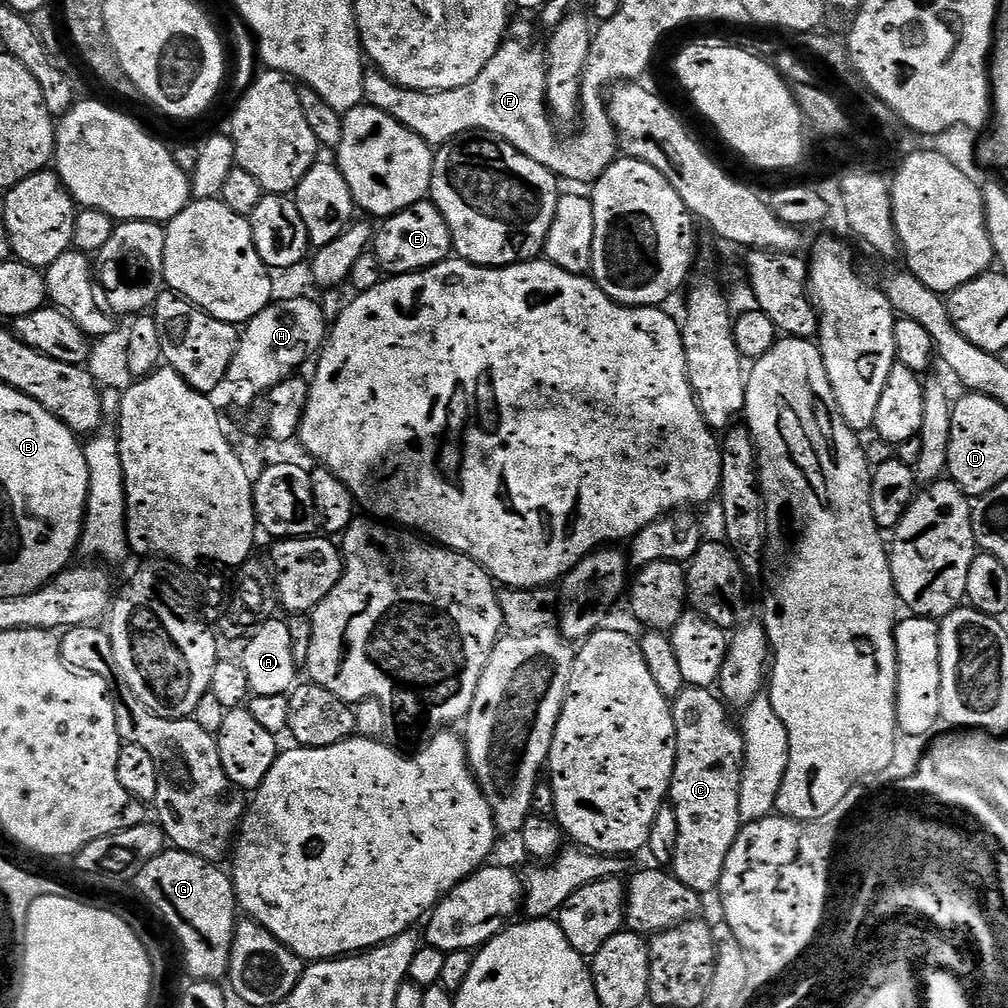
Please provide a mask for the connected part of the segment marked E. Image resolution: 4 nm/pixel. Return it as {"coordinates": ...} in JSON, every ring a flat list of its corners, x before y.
{"coordinates":[[431,199,420,200,413,208,387,217,381,224,384,225,374,232,374,251,385,273,404,276,408,272,422,272,453,255,450,226,446,226,442,210]]}

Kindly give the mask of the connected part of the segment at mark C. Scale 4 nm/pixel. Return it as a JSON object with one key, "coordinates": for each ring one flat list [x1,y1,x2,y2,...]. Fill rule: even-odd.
{"coordinates":[[686,686,671,701,671,705,676,731,676,761,670,789,670,806,674,814,678,814,678,850,674,850,670,871,683,884,690,886,690,890,701,894,715,893,726,866,726,854,730,854,742,827,738,798,740,772,744,769,744,737,741,729,732,725,725,701,713,689]]}

